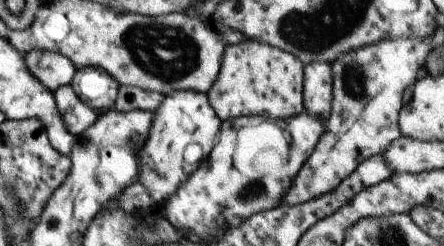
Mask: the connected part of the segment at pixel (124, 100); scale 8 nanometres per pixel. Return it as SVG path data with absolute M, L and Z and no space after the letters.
M120 84L114 109L120 112L145 110L155 113L165 96L162 93L145 91L137 86Z

